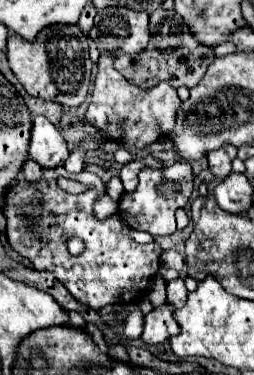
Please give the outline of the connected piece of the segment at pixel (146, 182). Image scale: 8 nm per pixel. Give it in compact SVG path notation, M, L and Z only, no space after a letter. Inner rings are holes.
M143 168L139 172L139 184L135 192L123 194L123 200L119 200L119 214L121 218L135 230L149 232L153 236L165 236L175 232L175 210L185 206L193 190L193 172L189 168L189 180L187 184L167 184L163 170L155 168Z

